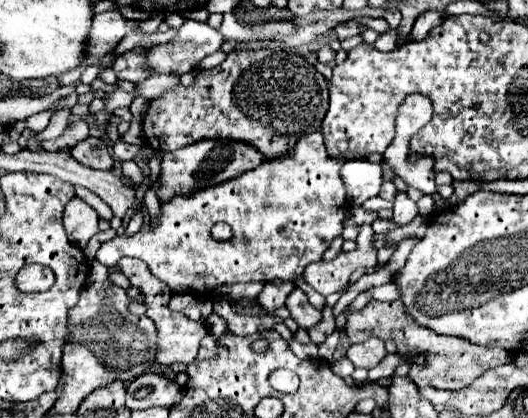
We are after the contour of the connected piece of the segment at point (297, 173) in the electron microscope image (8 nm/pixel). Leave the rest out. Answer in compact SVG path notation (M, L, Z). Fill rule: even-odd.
M313 131L305 137L301 137L297 141L297 145L287 153L287 155L281 155L281 157L275 157L275 159L265 159L259 167L255 167L253 171L247 171L239 177L233 177L229 181L223 181L215 187L207 187L207 189L199 189L199 191L193 191L191 195L175 195L173 199L169 199L167 203L161 205L159 211L163 211L159 217L157 217L157 223L149 223L145 229L133 233L133 235L121 235L121 237L115 237L107 243L103 243L97 251L97 261L103 263L105 267L111 267L111 265L117 265L117 261L125 255L129 257L139 257L143 259L149 267L151 267L151 273L155 277L159 277L163 283L167 283L171 287L173 293L195 293L195 295L211 295L213 291L217 291L219 287L223 285L233 285L233 283L247 283L247 281L263 281L263 283L269 283L269 281L295 281L297 277L303 275L303 269L313 263L313 261L321 261L323 259L323 253L327 251L327 247L331 245L331 241L335 237L341 235L343 231L343 223L345 223L345 217L347 217L347 207L349 207L349 201L347 201L347 193L345 193L345 183L341 179L341 167L345 165L347 157L345 155L339 155L339 157L331 157L327 155L325 151L325 145L323 145L323 135L321 131ZM217 221L225 221L231 225L231 231L233 231L233 237L229 241L215 241L211 239L211 227L217 223Z

